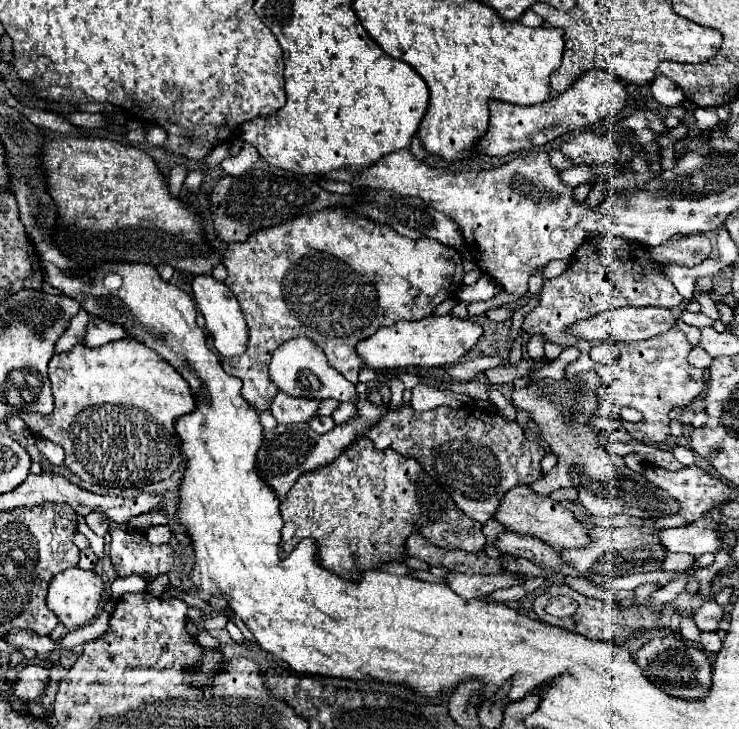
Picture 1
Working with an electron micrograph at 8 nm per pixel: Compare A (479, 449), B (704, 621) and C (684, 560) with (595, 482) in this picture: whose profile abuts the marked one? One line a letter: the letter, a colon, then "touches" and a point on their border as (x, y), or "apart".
A: touches (537, 480)
B: apart
C: apart

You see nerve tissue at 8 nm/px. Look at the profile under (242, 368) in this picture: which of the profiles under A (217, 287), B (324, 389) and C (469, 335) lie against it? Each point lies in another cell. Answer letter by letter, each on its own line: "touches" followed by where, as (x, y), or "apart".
A: touches (243, 319)
B: touches (323, 353)
C: touches (382, 327)

